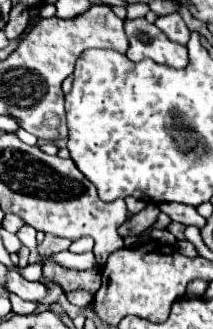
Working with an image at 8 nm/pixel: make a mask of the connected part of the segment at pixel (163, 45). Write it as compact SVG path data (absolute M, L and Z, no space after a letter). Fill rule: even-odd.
M125 18L125 34L129 40L127 56L133 62L151 58L157 64L171 68L185 68L189 64L187 46L169 40L155 24L147 22L145 18Z

